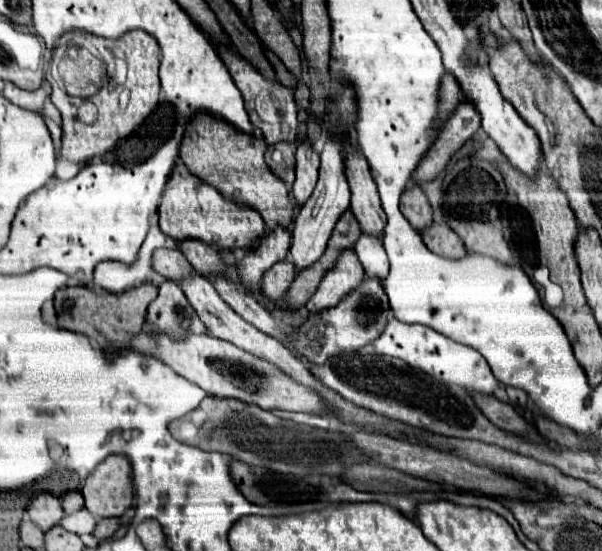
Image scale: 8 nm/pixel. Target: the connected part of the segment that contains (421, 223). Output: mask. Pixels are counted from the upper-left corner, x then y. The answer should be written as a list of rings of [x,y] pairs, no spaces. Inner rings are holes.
[[[406,188],[400,198],[400,212],[418,232],[432,226],[432,206],[428,204],[422,188]]]

